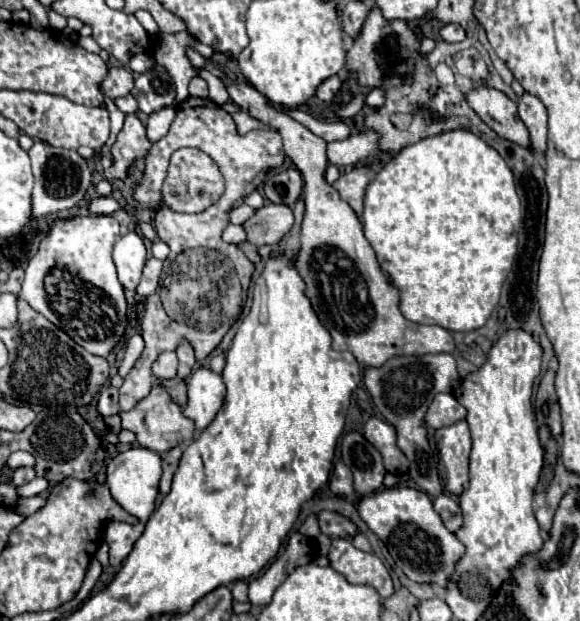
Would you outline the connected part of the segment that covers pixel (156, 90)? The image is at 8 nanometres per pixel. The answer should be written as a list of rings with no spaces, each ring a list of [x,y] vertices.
[[[155,65],[153,69],[137,75],[131,95],[135,95],[139,111],[145,115],[175,105],[175,85],[161,65]]]

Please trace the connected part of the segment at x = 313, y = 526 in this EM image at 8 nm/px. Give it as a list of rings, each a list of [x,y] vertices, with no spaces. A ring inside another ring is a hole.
[[[309,515],[305,519],[305,523],[299,527],[299,531],[307,537],[317,537],[319,535],[319,523],[317,523],[317,517],[315,515]]]

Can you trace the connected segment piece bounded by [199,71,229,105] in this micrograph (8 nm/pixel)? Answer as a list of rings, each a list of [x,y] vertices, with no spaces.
[[[199,71],[199,75],[201,75],[201,77],[207,81],[207,85],[209,85],[209,99],[211,99],[211,101],[215,101],[217,105],[223,105],[223,103],[229,101],[229,95],[227,95],[227,91],[225,91],[225,85],[221,83],[219,77],[211,75],[209,71]]]

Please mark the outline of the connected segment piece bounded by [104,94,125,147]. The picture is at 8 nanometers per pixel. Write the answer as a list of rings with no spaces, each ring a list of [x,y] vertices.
[[[105,94],[104,103],[110,114],[110,135],[109,139],[106,141],[106,145],[112,147],[117,139],[118,133],[123,128],[125,114],[121,112],[115,105],[114,101],[108,98]]]

